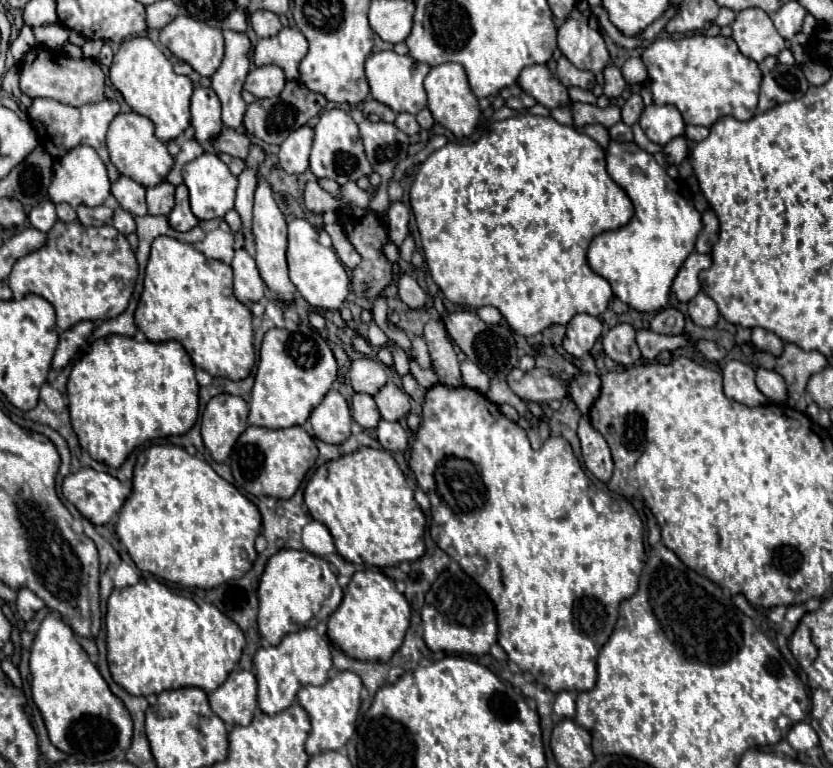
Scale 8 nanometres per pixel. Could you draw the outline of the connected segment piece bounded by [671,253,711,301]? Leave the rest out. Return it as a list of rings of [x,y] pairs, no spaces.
[[[691,253],[683,267],[679,269],[675,281],[673,281],[673,293],[677,295],[679,301],[689,301],[697,295],[699,291],[699,271],[701,269],[707,269],[711,265],[711,257],[709,255],[701,255],[701,253]]]

